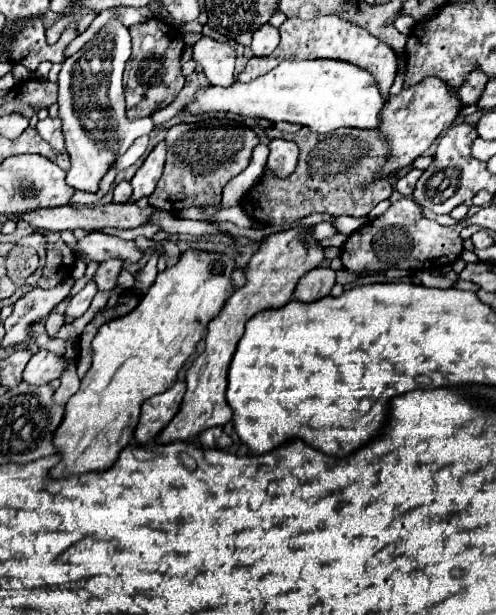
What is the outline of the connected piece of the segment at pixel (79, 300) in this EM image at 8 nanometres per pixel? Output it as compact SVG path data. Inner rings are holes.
M89 280L85 284L85 288L71 298L71 302L67 306L67 312L65 312L65 322L71 322L71 320L83 316L87 312L87 308L89 308L95 294L97 294L97 284L95 284L95 280Z

